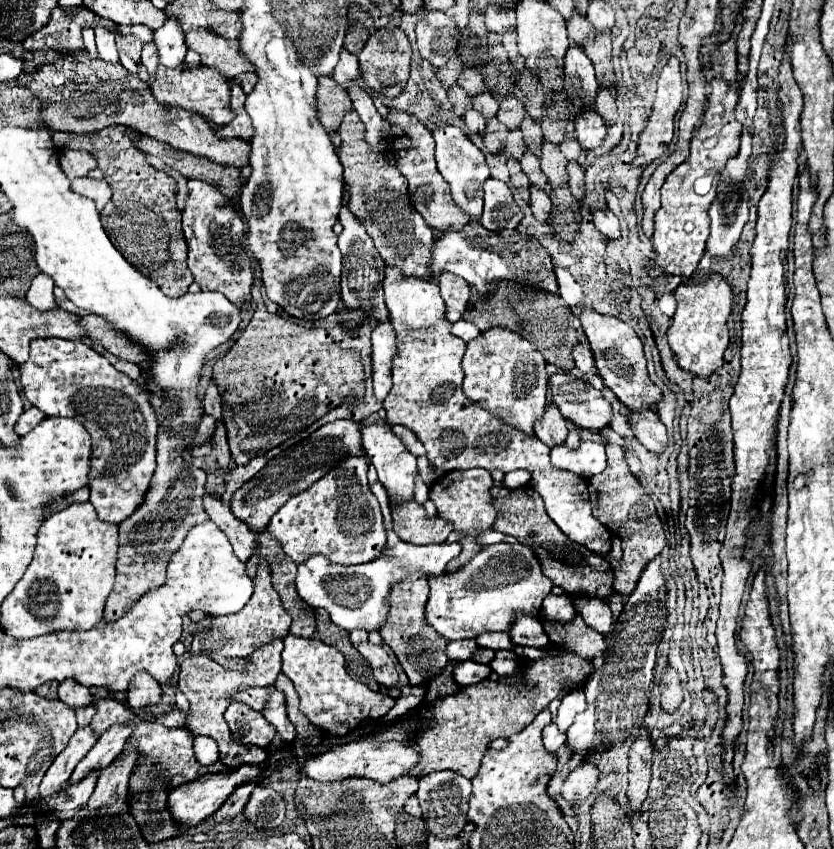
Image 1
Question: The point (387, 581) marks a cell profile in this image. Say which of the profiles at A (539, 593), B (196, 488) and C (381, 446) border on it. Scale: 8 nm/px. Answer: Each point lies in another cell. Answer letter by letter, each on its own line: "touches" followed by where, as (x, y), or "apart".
A: touches (436, 575)
B: apart
C: touches (381, 484)

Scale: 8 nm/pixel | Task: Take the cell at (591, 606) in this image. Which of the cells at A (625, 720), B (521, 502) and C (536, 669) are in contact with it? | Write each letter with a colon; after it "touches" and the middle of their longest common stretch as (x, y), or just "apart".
A: touches (611, 630)
B: touches (590, 597)
C: apart

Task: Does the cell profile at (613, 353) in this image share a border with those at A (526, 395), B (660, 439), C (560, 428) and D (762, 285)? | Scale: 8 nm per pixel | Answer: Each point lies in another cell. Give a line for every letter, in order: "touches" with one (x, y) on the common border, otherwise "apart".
A: apart
B: touches (642, 410)
C: apart
D: apart

